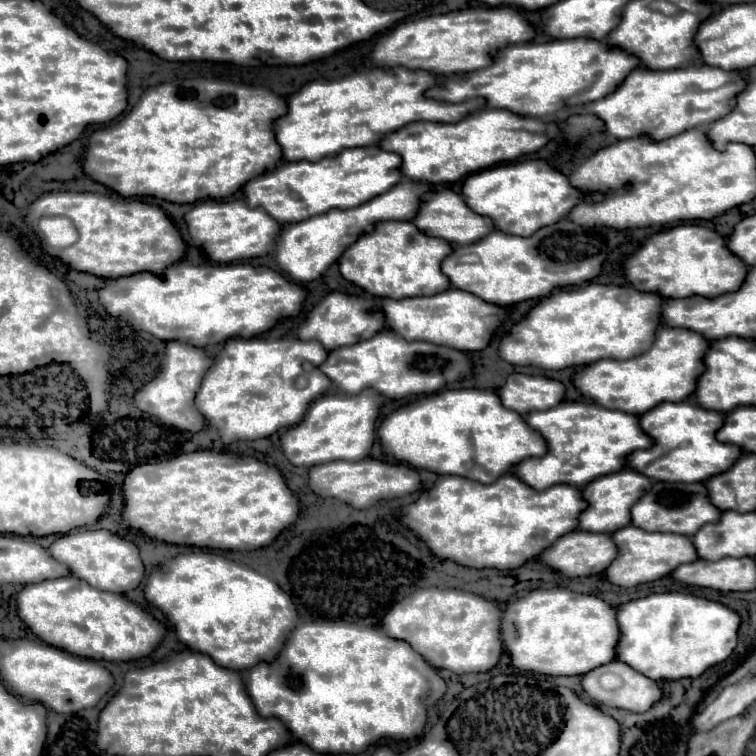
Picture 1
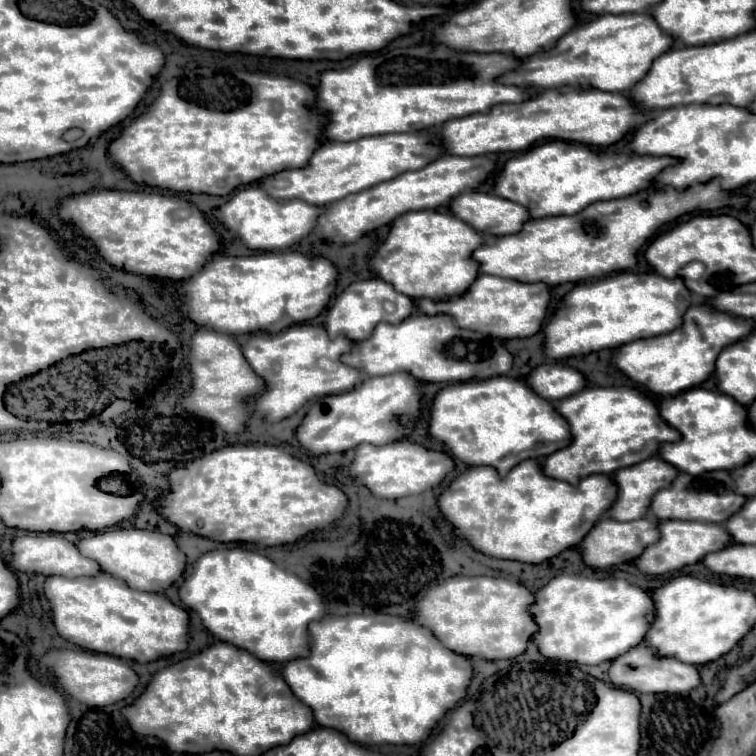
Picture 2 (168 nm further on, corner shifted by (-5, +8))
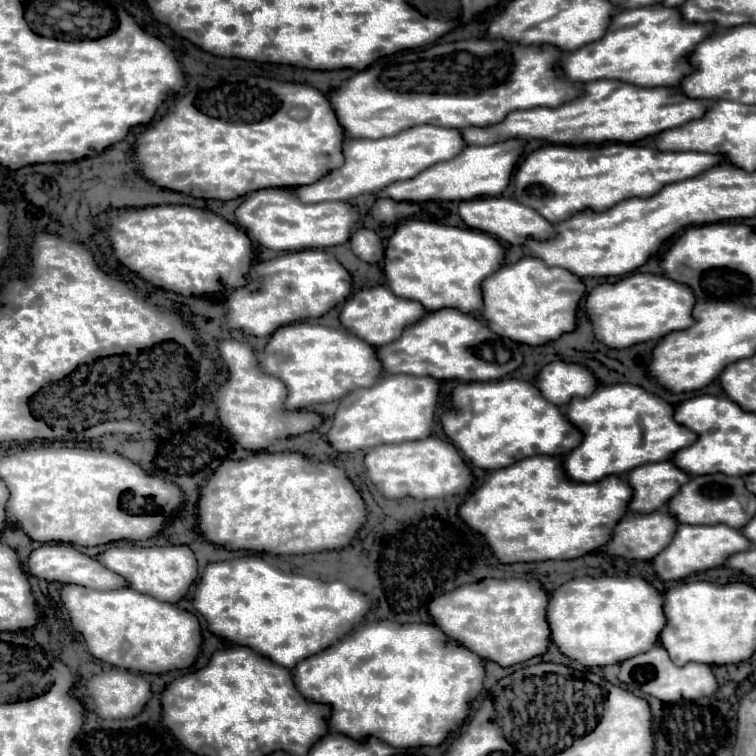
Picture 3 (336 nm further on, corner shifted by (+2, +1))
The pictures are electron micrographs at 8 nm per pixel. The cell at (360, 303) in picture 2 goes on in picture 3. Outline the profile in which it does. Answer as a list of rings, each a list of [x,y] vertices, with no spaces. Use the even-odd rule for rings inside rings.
[[[378,285],[378,287],[364,287],[352,297],[348,297],[342,307],[340,321],[350,333],[378,347],[378,345],[388,345],[390,341],[396,341],[402,335],[402,329],[406,329],[406,325],[420,321],[426,313],[428,311],[422,307],[422,303],[400,299],[390,291],[388,285]]]

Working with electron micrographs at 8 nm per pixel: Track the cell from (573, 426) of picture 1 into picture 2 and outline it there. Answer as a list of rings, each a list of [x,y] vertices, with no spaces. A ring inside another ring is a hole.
[[[585,388],[569,398],[559,400],[555,404],[555,408],[569,422],[573,442],[569,446],[549,454],[541,462],[541,472],[551,478],[559,478],[559,480],[565,480],[571,484],[579,482],[581,478],[585,478],[589,474],[613,474],[619,468],[633,466],[645,458],[655,456],[659,450],[659,444],[677,442],[681,438],[681,434],[677,430],[669,428],[663,420],[659,420],[655,402],[647,394],[641,394],[637,388]]]

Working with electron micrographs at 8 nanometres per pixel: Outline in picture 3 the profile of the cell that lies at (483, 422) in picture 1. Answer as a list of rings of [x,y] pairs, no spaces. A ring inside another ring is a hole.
[[[522,379],[464,383],[452,393],[452,403],[442,415],[448,439],[480,469],[502,469],[532,455],[564,457],[580,445],[584,433],[568,421],[560,407],[550,405],[538,387]]]

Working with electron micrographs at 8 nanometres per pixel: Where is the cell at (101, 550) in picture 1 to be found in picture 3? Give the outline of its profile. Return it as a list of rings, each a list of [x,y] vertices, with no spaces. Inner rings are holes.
[[[178,545],[178,547],[110,547],[108,551],[98,555],[98,561],[112,569],[114,573],[122,575],[132,589],[146,593],[150,597],[156,597],[160,601],[178,603],[182,597],[186,597],[190,585],[198,577],[198,563],[196,555],[190,547]]]

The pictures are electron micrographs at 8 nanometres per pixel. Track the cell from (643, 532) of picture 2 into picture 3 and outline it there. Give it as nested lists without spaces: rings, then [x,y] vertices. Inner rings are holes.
[[[668,511],[628,513],[616,527],[614,537],[604,547],[608,555],[626,559],[654,559],[674,537],[678,521]]]

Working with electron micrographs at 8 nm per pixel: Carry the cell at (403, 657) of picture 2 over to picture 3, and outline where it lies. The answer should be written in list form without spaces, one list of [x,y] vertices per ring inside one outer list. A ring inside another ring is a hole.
[[[372,621],[372,623],[364,623],[360,625],[356,631],[352,631],[348,637],[340,639],[338,643],[334,643],[332,647],[324,649],[318,655],[312,655],[304,661],[300,661],[294,669],[294,683],[298,687],[298,691],[316,703],[328,703],[332,707],[332,717],[330,717],[330,729],[336,733],[344,733],[348,737],[354,739],[366,739],[370,735],[376,735],[380,741],[386,741],[388,745],[394,747],[424,747],[424,745],[442,745],[444,739],[456,731],[458,727],[464,725],[468,711],[472,707],[472,703],[476,701],[476,697],[482,691],[484,685],[484,659],[478,657],[476,653],[472,653],[470,649],[462,647],[460,643],[452,641],[448,635],[444,635],[440,631],[440,627],[436,627],[434,623],[392,623],[392,621]]]

